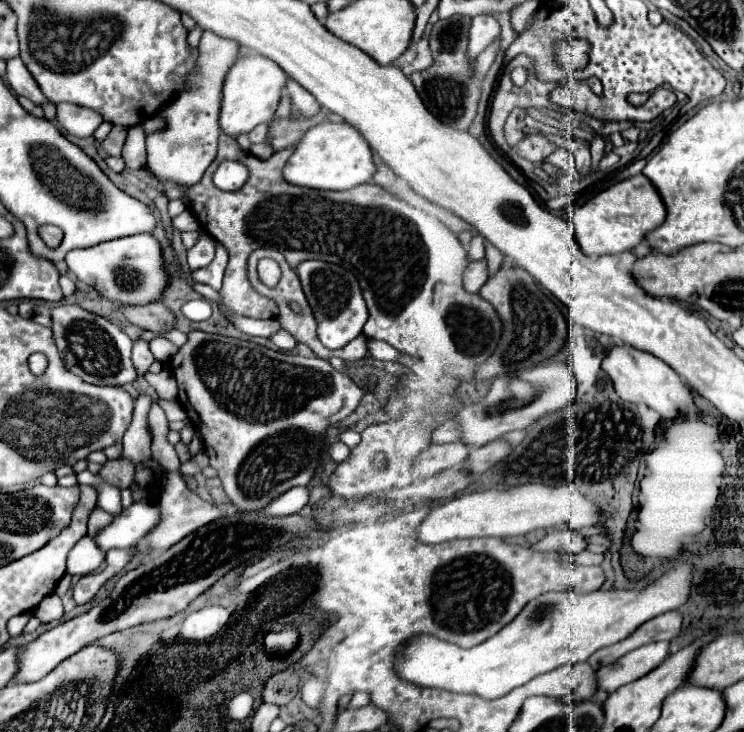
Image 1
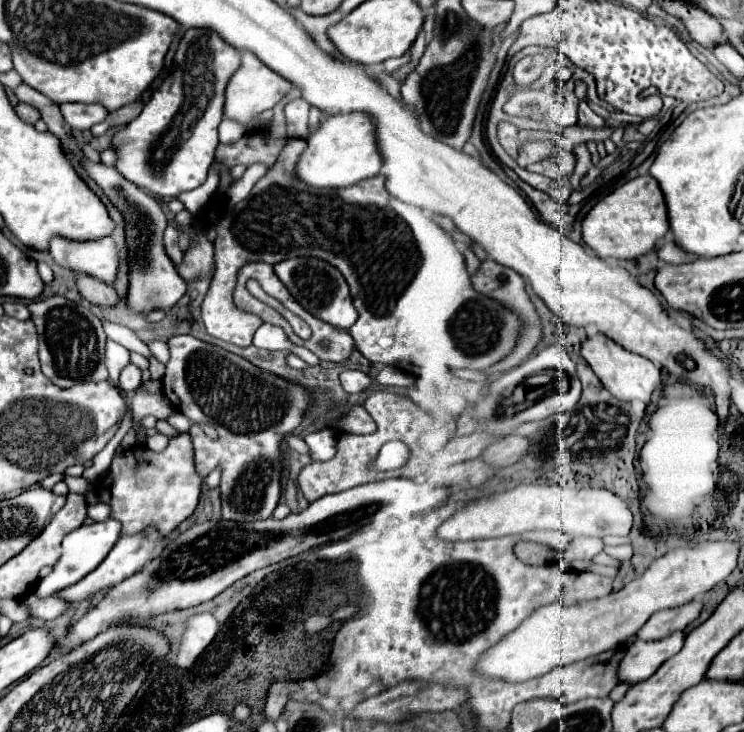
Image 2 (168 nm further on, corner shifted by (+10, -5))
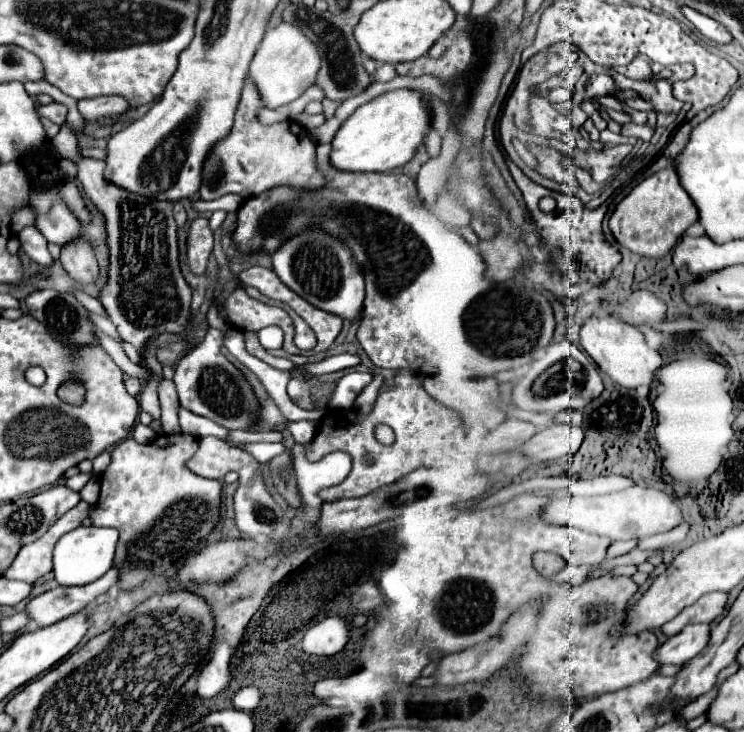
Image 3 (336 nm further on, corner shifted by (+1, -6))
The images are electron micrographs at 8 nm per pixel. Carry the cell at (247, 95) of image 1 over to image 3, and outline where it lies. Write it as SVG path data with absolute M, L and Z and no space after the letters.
M281 22L279 26L265 32L263 42L259 44L255 58L249 68L249 76L255 82L267 108L279 108L297 100L317 78L321 68L321 56L317 46L295 26Z

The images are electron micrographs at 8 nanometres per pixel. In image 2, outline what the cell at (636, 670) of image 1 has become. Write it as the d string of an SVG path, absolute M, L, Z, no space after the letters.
M672 633L662 641L634 641L622 657L616 677L622 683L638 683L648 679L666 659L676 655L684 645L684 633Z

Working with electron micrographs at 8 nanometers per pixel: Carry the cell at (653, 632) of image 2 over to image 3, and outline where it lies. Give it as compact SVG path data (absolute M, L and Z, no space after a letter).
M711 592L705 594L703 598L699 598L693 606L689 606L687 610L683 610L679 616L675 616L673 620L669 620L667 624L661 626L663 634L673 636L679 630L683 630L687 624L695 624L695 622L713 622L715 618L719 618L727 606L727 592Z

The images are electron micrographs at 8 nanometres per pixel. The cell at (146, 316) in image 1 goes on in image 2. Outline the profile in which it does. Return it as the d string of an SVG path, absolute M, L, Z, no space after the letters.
M76 275L76 281L78 281L78 291L92 305L116 307L120 303L114 287L110 287L110 285L106 287L106 285L102 285L102 281L94 281L92 277L86 277L86 275Z

